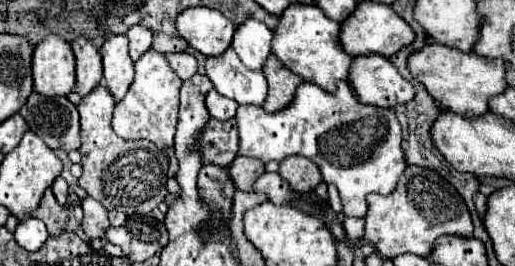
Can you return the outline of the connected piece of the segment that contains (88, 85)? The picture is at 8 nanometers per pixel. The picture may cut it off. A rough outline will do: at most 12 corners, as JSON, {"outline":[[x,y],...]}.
{"outline":[[76,38],[76,88],[90,94],[102,80],[102,56],[86,38]]}

